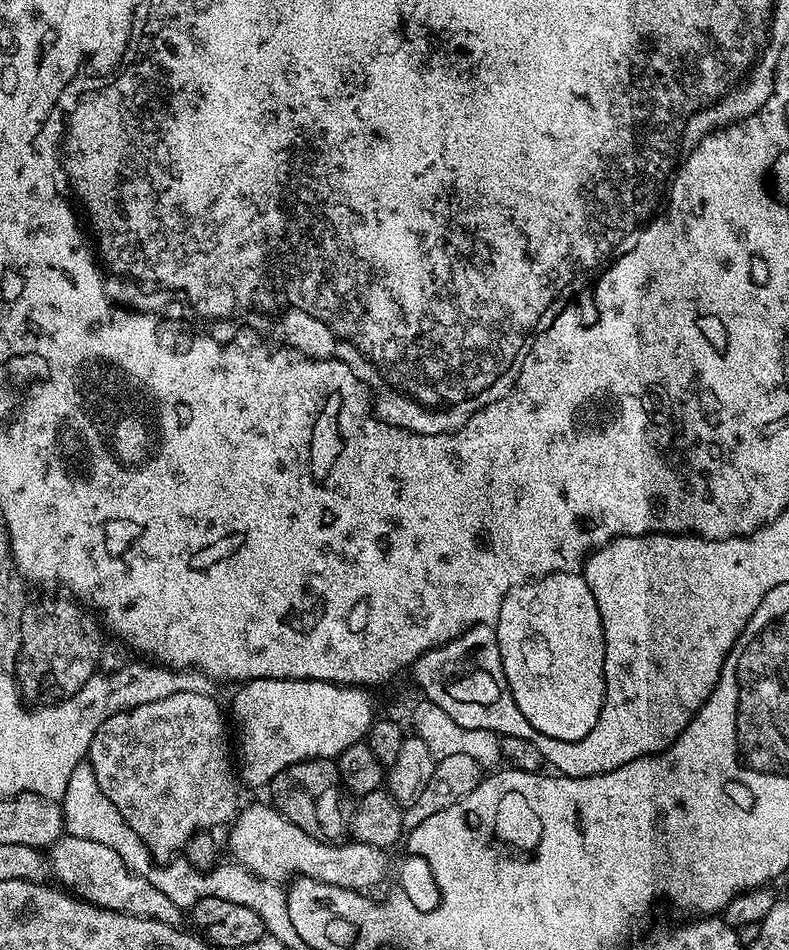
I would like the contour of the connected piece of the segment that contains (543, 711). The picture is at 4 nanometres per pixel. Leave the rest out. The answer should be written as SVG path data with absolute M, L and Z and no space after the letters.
M574 570L552 572L507 592L494 625L505 685L515 709L536 730L559 741L580 741L597 725L604 705L605 634L601 612L584 576Z

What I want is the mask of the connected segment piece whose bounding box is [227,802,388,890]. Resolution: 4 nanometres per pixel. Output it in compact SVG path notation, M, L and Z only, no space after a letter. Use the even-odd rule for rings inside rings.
M271 803L248 804L237 811L228 832L231 859L261 880L284 882L289 878L315 880L317 884L333 884L343 888L372 890L388 876L385 849L355 842L319 840L306 830L294 826ZM232 828L232 829L231 829ZM288 876L288 877L287 877ZM285 879L285 880L284 880Z

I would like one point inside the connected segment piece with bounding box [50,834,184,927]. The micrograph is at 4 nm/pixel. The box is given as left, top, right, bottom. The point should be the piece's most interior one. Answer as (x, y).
(93, 872)

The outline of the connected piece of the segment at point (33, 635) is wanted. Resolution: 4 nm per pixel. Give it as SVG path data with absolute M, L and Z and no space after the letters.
M67 598L68 600L36 600L25 603L21 616L21 650L20 656L16 660L14 667L14 679L17 688L20 690L20 695L28 702L55 702L64 699L65 696L72 696L78 691L90 677L97 675L98 668L96 663L100 660L100 632L102 633L101 625L98 623L97 617L85 605L77 602L75 599Z

